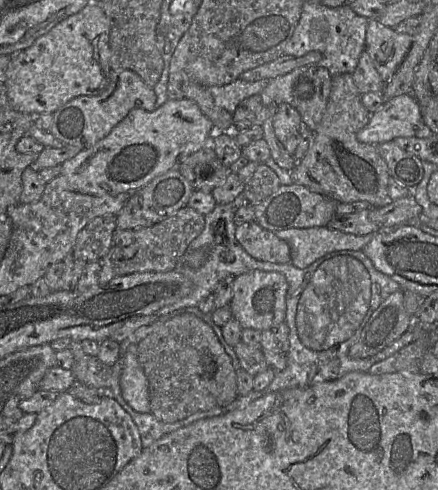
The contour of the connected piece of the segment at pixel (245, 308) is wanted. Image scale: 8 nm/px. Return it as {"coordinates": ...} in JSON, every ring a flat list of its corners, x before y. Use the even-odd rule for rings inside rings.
{"coordinates":[[253,270,235,277,233,297,230,302,233,317,241,324,242,329,252,328,268,330,285,322,286,294,288,283,279,272]]}

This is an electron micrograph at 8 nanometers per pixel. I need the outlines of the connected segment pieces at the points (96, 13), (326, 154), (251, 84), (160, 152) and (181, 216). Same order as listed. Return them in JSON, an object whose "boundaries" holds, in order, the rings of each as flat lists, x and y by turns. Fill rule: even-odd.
{"boundaries":[[[90,4,62,20,48,33,37,38,30,47,16,53,9,65,9,77,5,82,11,106,19,112,36,116,54,113,75,97,104,92,113,81,114,72,117,72,111,66,110,30,110,20,103,6]],[[353,74,335,75,325,113,314,131,313,141,304,158,291,171,293,182,338,203,366,201,371,208,390,204,392,199,388,182,391,175,378,145,362,143,357,139,358,131,367,125,371,115,362,102,362,93,355,84]],[[238,78,229,84,210,86,208,89,217,106,234,113,241,101,252,95,260,94,268,81,269,79,246,81]],[[189,98,168,99,154,111,134,107,127,116,102,140,82,150,62,164,61,174,76,191,94,196,131,193,143,187,155,177,176,168,190,154,199,151,211,142,214,125,203,114,198,104]],[[188,206,180,209,168,219,149,226,135,229,135,242,129,246,114,244,104,261,100,285,108,284,113,278,137,272,167,272,176,269,187,252,190,243,204,230,205,215]]]}

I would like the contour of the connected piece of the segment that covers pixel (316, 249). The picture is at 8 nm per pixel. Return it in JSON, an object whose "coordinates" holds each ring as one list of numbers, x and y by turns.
{"coordinates":[[328,226,290,228,276,231,276,234,290,246,290,263,300,269,307,268,319,258,334,251,363,251,375,235,360,236]]}

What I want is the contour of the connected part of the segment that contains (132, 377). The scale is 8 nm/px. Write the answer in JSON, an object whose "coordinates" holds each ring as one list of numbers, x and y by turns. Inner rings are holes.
{"coordinates":[[130,345,123,357,120,385,123,397,137,412,150,413,149,383,138,360,138,345]]}

